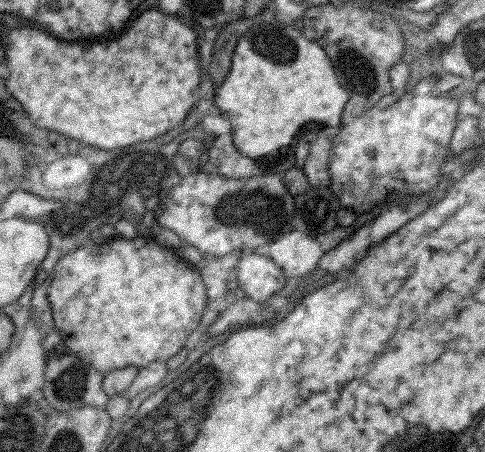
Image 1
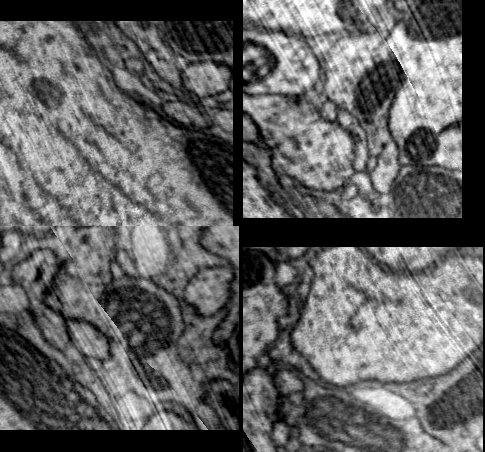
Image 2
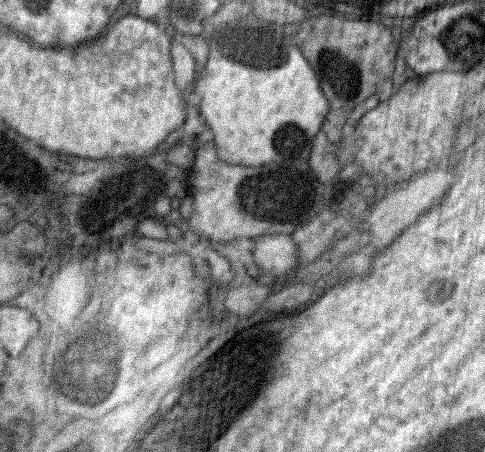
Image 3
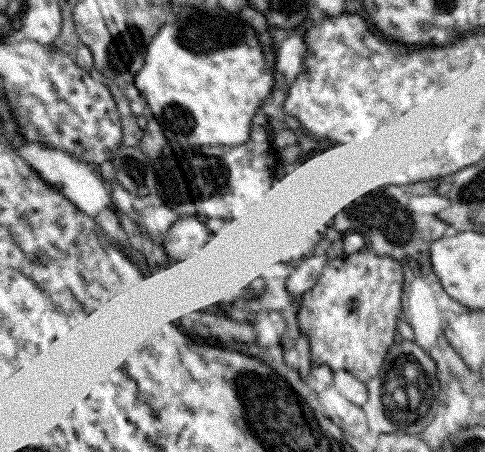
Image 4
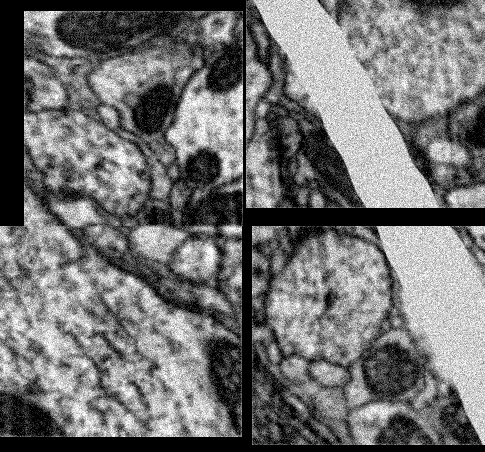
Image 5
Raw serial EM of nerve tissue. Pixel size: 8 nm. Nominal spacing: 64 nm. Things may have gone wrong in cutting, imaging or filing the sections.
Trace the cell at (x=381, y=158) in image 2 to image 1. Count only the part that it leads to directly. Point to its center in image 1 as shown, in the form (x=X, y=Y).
(x=295, y=181)

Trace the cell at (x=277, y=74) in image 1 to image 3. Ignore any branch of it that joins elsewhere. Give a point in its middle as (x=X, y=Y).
(x=259, y=97)

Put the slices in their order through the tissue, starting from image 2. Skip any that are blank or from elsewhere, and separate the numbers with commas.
2, 3, 4, 5, 1

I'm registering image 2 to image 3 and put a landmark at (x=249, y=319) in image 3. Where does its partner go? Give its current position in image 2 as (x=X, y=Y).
(x=5, y=319)

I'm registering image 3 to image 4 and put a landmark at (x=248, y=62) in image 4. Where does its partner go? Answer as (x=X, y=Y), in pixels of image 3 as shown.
(x=219, y=75)

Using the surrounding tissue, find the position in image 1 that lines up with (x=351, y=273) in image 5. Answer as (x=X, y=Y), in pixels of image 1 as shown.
(x=106, y=279)

